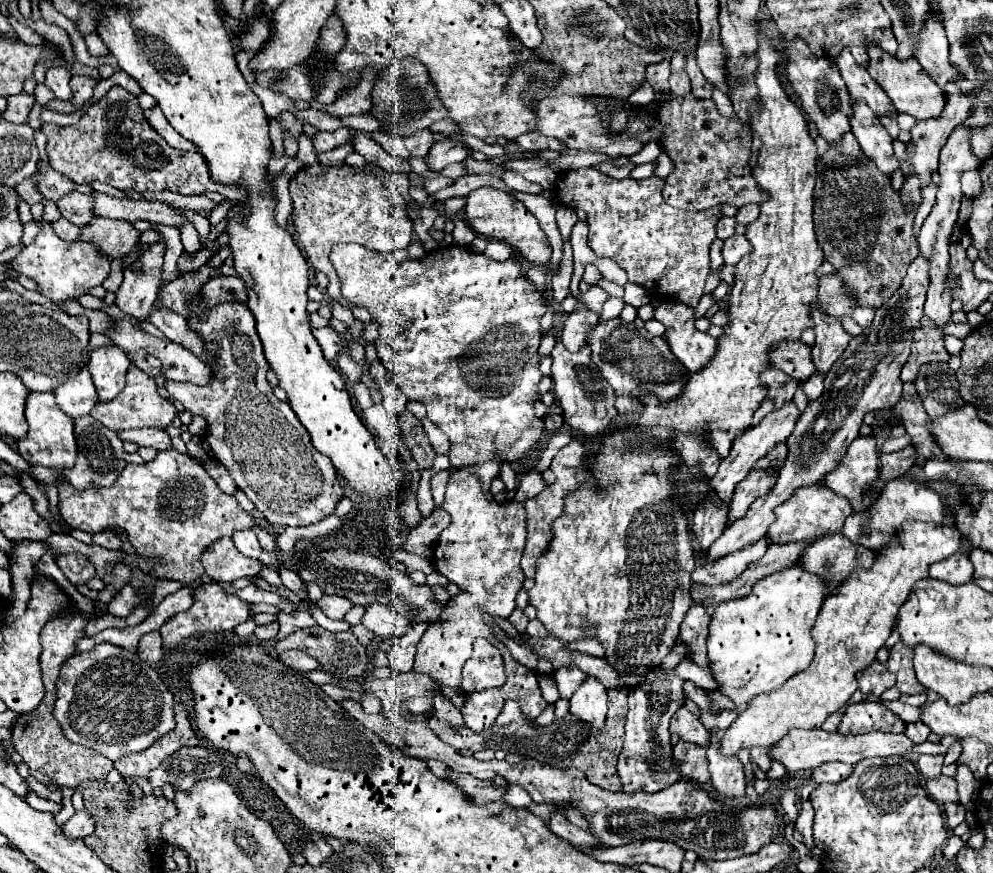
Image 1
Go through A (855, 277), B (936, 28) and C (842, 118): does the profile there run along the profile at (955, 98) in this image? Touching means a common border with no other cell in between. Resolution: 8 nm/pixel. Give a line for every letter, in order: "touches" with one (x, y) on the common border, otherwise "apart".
A: touches (902, 200)
B: touches (949, 81)
C: apart

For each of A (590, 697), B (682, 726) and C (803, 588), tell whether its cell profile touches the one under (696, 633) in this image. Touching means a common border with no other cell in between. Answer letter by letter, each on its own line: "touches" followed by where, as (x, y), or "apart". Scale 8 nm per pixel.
A: apart
B: apart
C: touches (706, 642)

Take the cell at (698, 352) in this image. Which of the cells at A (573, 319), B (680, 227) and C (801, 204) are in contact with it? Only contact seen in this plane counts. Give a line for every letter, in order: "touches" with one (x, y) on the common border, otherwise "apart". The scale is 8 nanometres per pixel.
A: apart
B: touches (680, 301)
C: touches (709, 359)

